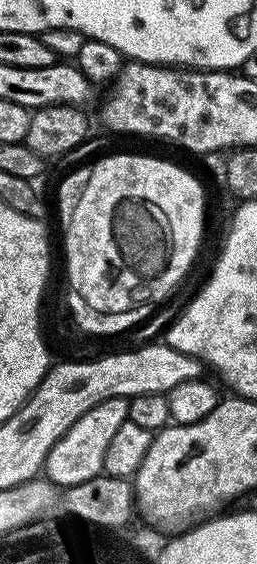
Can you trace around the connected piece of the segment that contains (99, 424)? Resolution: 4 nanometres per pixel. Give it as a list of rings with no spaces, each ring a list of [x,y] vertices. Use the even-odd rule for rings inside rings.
[[[108,399],[95,409],[87,409],[71,429],[58,443],[51,449],[51,453],[45,459],[43,468],[44,478],[48,479],[54,487],[64,489],[74,487],[83,481],[91,481],[91,477],[102,474],[103,456],[107,454],[107,444],[111,441],[111,436],[118,431],[119,425],[123,425],[129,419],[128,399]]]

